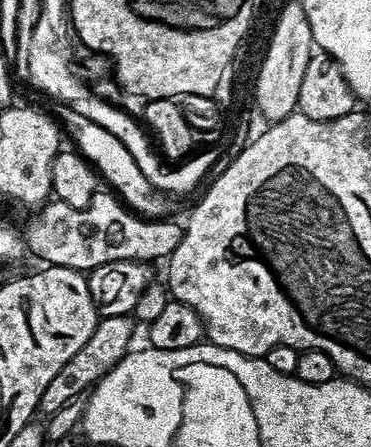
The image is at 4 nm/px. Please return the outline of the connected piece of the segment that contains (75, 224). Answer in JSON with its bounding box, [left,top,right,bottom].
[25,191,183,270]

